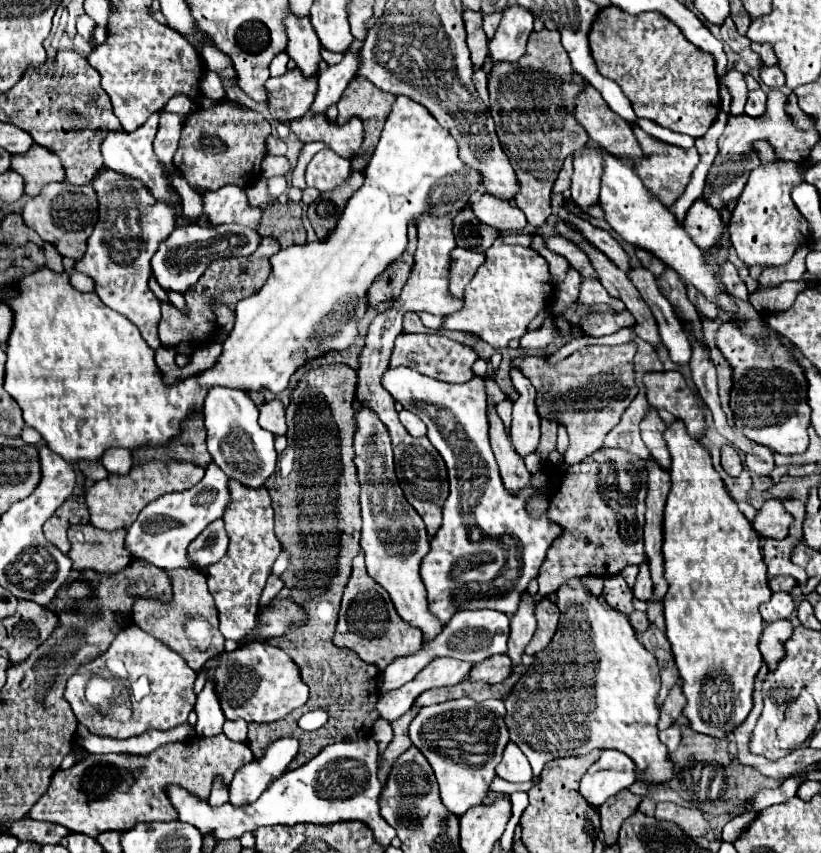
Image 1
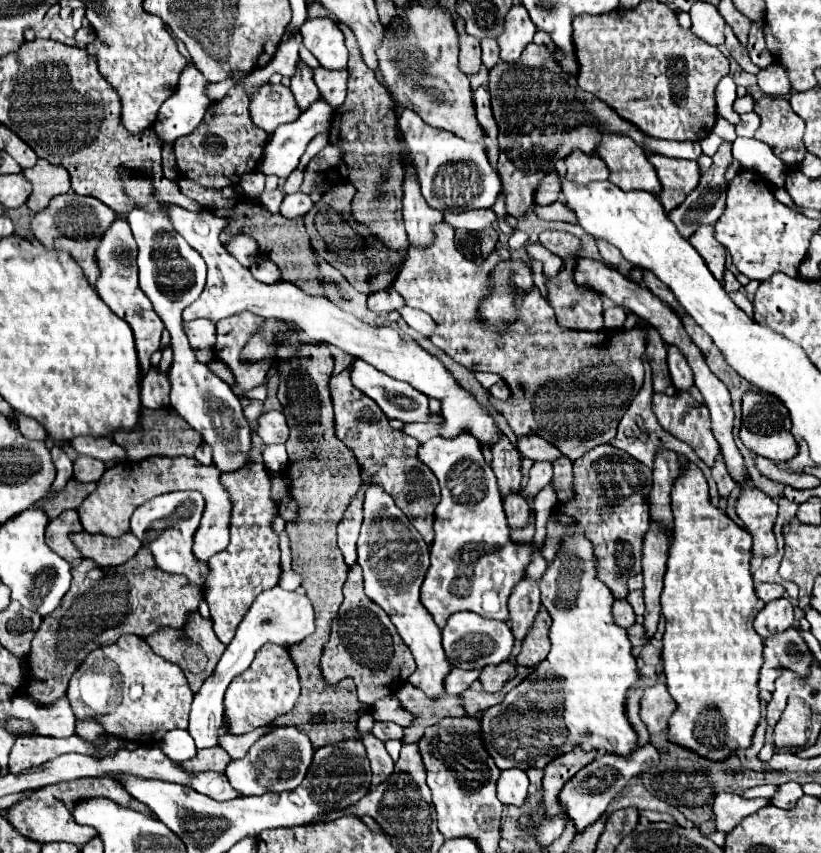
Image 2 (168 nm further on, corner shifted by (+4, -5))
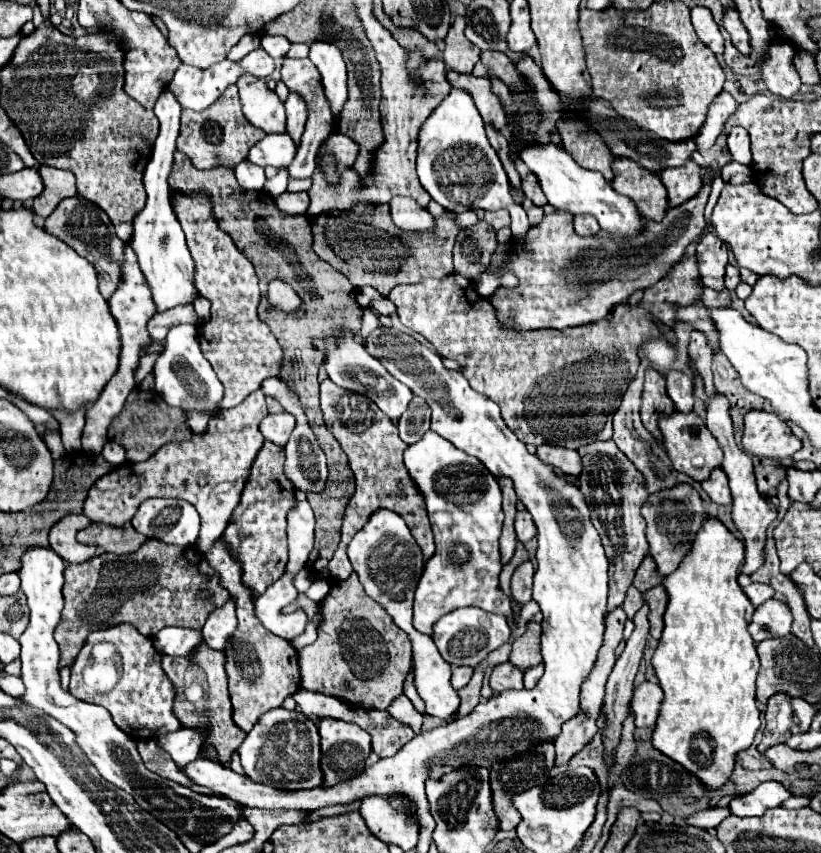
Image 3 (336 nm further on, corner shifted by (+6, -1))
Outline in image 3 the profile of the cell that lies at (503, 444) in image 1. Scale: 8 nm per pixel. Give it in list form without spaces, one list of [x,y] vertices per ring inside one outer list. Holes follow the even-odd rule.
[[[527,510],[517,512],[515,530],[517,530],[517,538],[519,538],[519,542],[523,542],[523,544],[527,544],[531,538],[535,538],[537,530],[535,530],[535,524],[531,522],[531,514],[527,514]]]

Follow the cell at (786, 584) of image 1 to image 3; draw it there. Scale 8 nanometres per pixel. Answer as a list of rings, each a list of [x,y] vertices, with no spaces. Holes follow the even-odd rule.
[[[749,584],[745,590],[745,596],[751,600],[751,604],[753,606],[761,606],[763,602],[767,602],[767,600],[771,600],[773,598],[773,594],[775,594],[775,590],[771,590],[771,586],[767,586],[767,584]]]

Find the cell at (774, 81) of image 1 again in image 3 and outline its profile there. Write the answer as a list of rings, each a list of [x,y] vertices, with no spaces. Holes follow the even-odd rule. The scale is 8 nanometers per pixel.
[[[775,40],[769,48],[769,58],[763,64],[763,82],[769,92],[781,98],[793,98],[801,90],[799,76],[791,66],[791,58],[795,56],[795,48],[787,44],[787,40]]]

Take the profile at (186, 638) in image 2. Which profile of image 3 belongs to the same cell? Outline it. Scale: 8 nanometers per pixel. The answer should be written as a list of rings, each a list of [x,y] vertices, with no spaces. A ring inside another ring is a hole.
[[[199,646],[193,660],[189,658],[173,658],[163,656],[161,660],[163,672],[171,680],[175,688],[175,702],[173,702],[173,714],[181,722],[183,728],[205,728],[207,738],[201,746],[201,750],[207,750],[207,746],[215,748],[217,760],[223,766],[229,766],[231,756],[241,746],[243,738],[247,736],[231,718],[231,702],[227,692],[227,674],[225,674],[225,654],[219,650],[211,650],[209,646]]]

